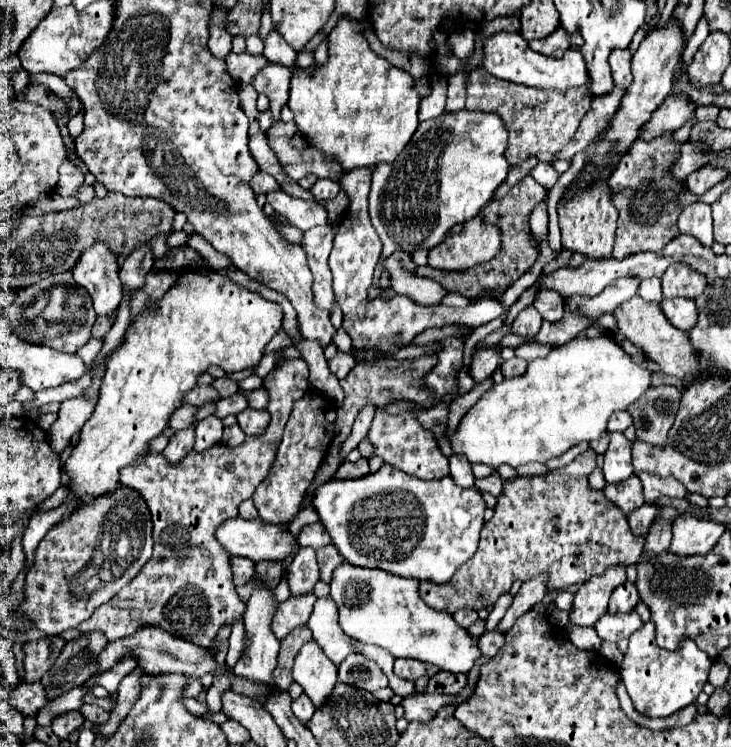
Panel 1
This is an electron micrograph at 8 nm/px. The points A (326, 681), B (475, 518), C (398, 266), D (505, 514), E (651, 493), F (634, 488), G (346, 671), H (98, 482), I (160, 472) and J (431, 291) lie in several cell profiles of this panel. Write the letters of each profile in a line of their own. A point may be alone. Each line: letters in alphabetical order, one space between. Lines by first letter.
A
B
C J
D
E
F
G
H
I

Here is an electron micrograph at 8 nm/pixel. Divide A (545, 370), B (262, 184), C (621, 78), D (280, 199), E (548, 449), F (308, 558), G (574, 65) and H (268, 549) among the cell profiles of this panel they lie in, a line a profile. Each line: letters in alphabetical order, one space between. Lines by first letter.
A E
B
C
D
F
G
H

